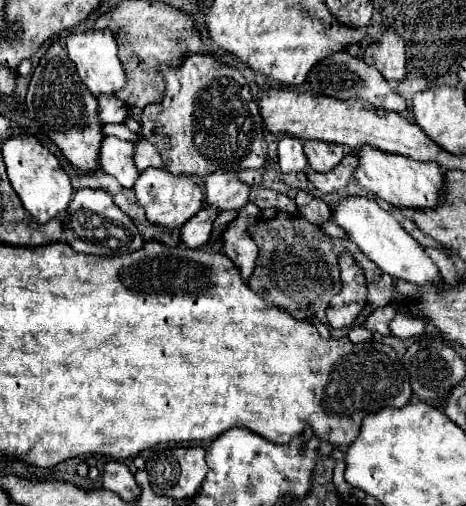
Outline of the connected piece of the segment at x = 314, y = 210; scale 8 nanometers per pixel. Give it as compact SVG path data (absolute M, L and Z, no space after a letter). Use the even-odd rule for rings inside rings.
M300 191L296 199L300 199L300 197L304 197L304 201L298 201L298 203L300 203L302 217L304 217L306 221L316 223L316 225L322 225L322 223L326 223L328 219L332 219L332 207L330 207L326 201L322 201L320 197L314 197L314 195L306 193L306 191Z

